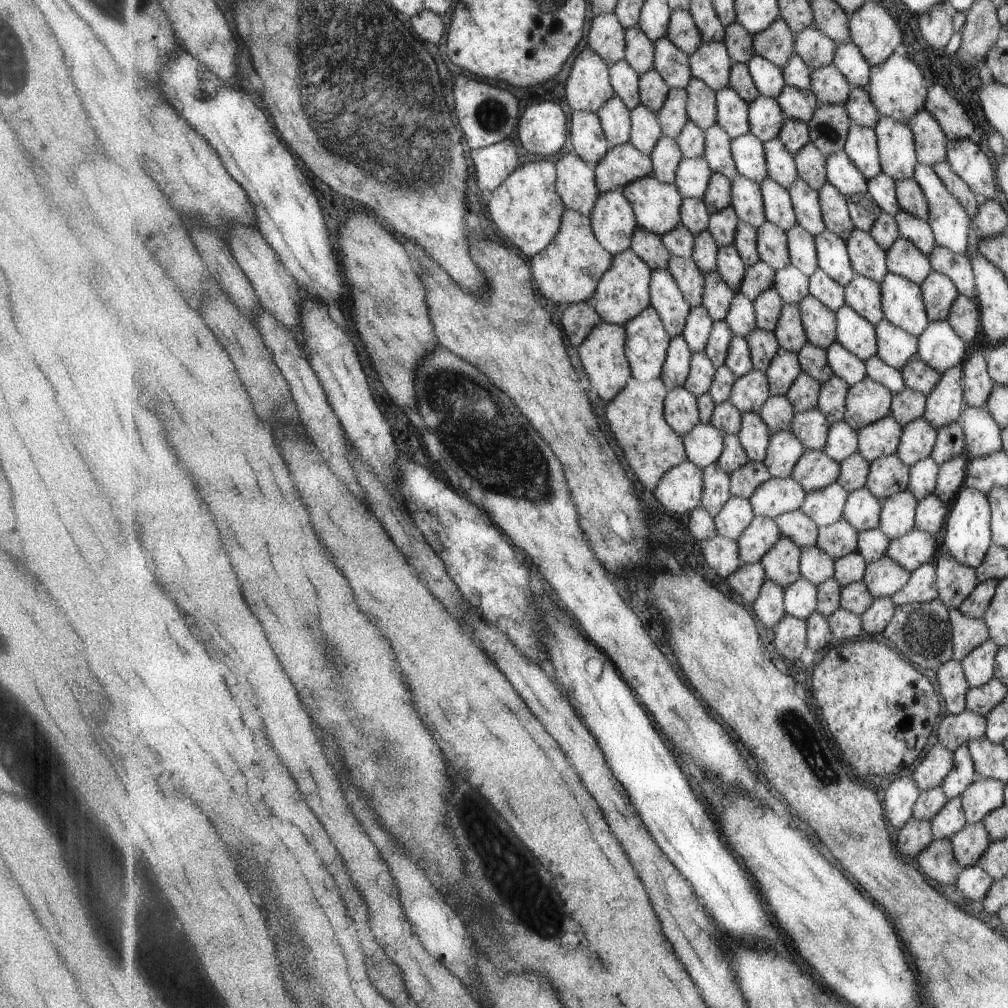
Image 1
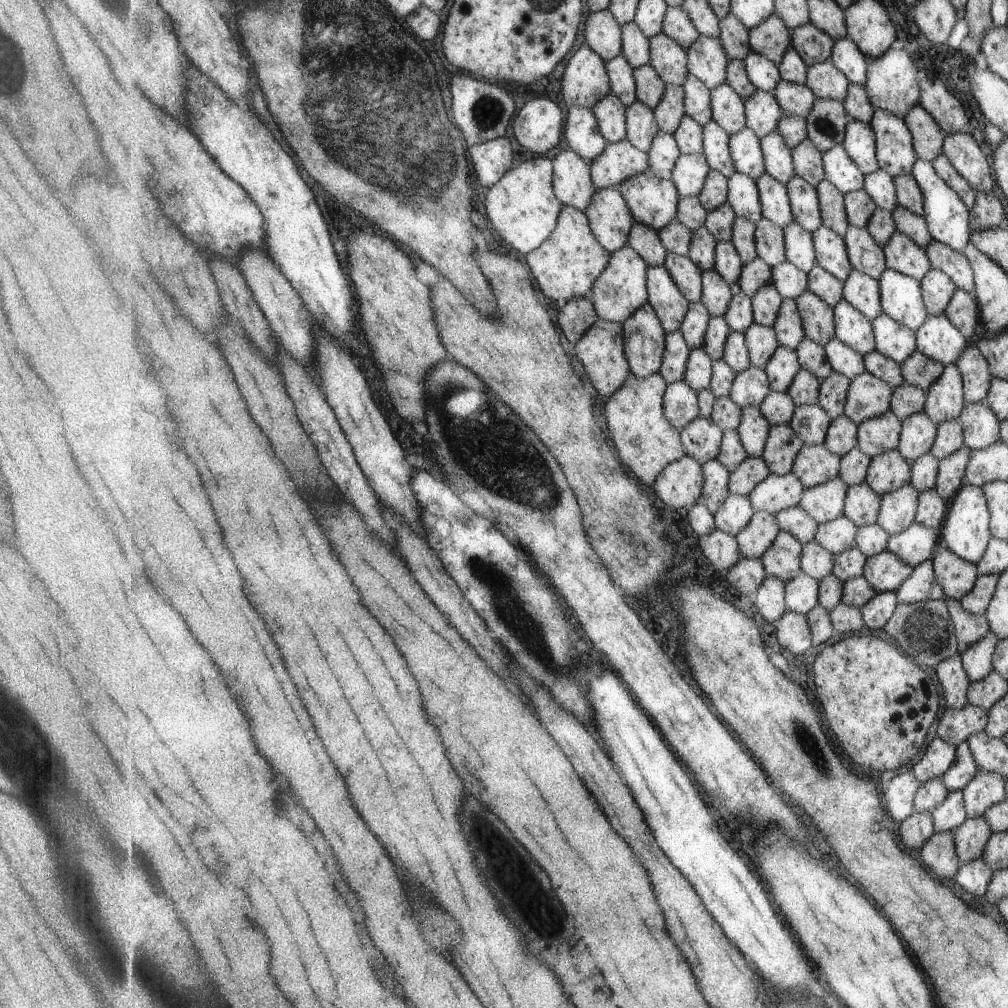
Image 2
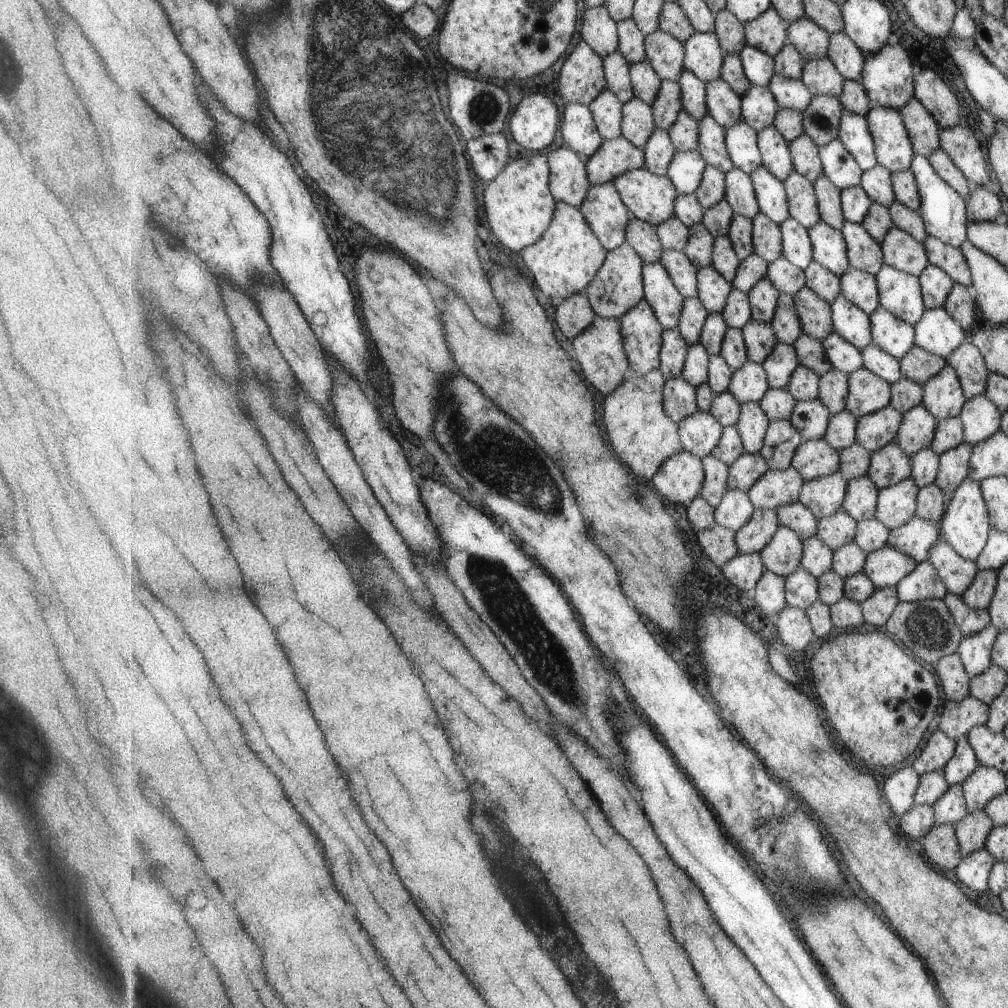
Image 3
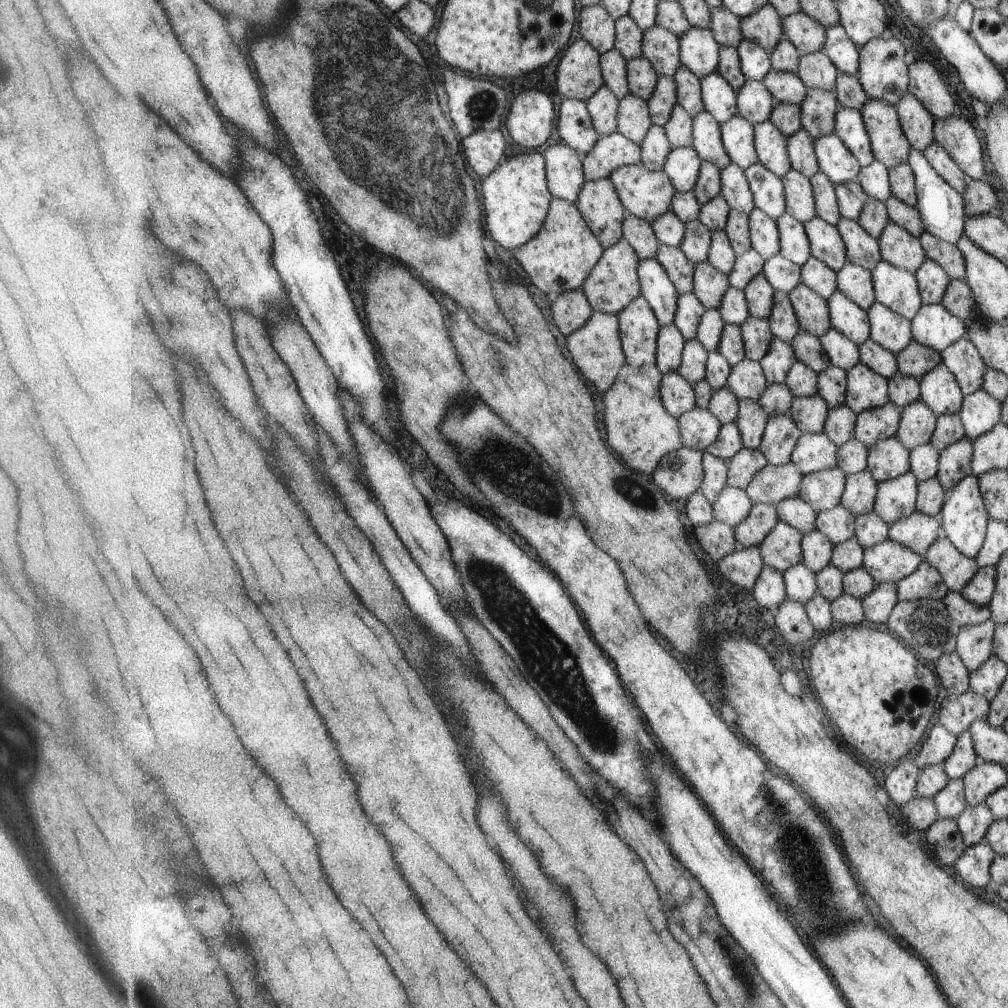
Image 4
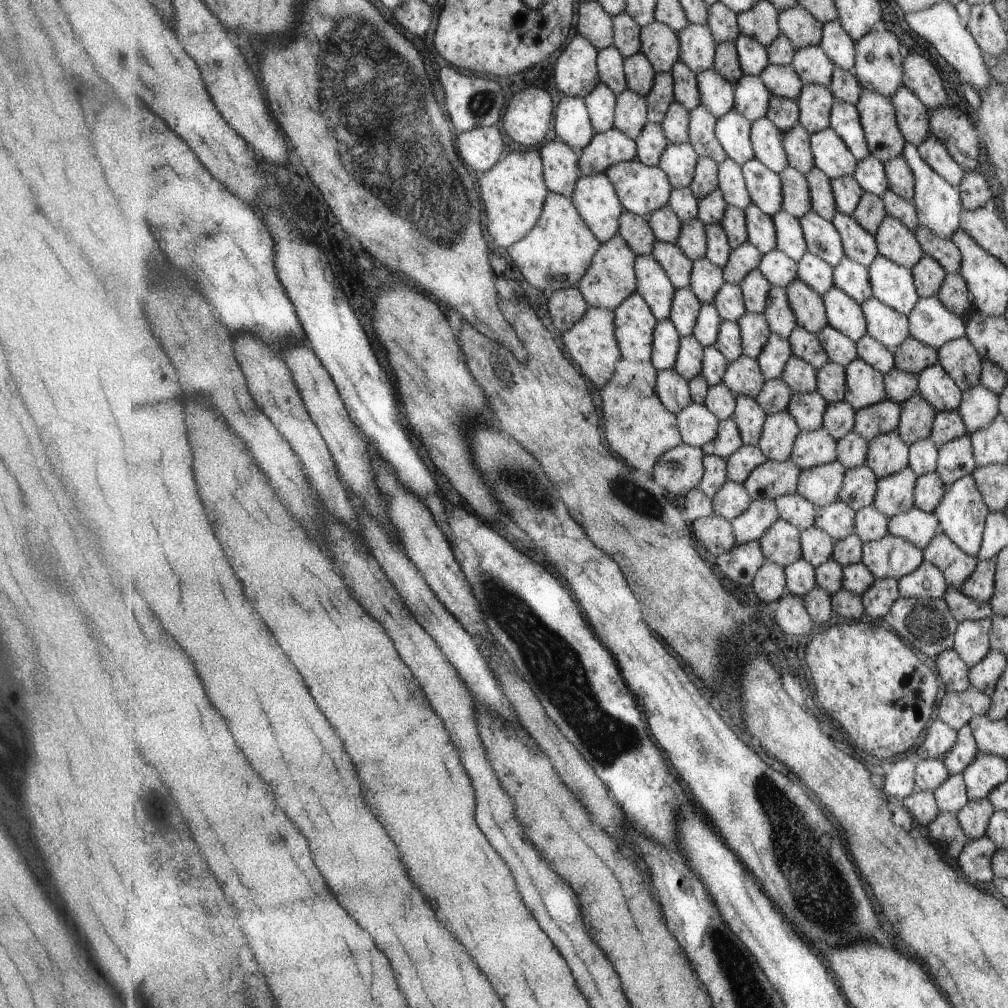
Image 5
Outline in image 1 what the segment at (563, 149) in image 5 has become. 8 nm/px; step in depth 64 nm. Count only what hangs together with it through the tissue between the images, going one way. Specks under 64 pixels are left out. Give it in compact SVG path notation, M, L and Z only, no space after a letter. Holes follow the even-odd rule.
M573 152L565 154L556 164L556 186L566 208L591 216L602 195L598 188L596 165L583 160L579 155L575 156Z

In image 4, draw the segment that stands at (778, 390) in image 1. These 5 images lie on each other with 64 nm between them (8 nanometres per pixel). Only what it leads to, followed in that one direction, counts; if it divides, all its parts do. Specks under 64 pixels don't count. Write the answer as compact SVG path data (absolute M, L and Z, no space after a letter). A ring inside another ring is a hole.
M774 336L771 350L767 352L767 356L763 360L760 360L760 363L769 383L785 384L789 370L797 361L794 345L790 341L784 341Z

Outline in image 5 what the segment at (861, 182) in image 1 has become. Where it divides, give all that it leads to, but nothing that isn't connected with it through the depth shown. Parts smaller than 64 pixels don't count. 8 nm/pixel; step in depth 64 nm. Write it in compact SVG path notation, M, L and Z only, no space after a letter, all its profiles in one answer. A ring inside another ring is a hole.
M833 127L812 134L811 148L816 167L823 169L831 180L841 176L853 176L855 169L859 168L858 157L851 152L846 141Z

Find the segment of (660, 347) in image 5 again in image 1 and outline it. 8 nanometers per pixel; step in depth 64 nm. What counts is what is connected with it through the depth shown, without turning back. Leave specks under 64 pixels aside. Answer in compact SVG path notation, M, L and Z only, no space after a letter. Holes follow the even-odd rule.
M682 335L673 337L661 377L669 390L683 387L687 383L691 362L692 353L685 338Z

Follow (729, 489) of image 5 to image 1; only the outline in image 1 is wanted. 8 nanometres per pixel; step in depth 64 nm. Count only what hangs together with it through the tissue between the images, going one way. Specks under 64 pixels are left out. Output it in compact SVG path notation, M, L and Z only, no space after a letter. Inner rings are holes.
M733 496L714 520L719 535L738 542L755 516L749 499Z

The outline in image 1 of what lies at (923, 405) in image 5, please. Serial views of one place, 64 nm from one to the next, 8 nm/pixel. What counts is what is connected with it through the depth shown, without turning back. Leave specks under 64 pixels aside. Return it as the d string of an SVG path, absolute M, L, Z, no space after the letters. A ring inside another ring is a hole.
M925 416L903 427L901 444L897 455L913 467L921 460L932 457L938 442L938 430L926 420Z

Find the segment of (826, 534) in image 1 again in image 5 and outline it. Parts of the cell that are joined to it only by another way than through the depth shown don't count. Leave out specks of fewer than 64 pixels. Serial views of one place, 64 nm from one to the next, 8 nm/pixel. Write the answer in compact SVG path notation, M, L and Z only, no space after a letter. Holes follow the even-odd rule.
M839 500L829 506L817 507L816 525L829 533L834 541L845 540L855 533L855 509Z

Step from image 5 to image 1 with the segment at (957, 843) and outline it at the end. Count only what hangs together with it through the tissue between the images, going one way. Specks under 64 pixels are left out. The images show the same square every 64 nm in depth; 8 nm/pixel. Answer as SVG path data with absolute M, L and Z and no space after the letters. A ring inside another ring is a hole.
M950 838L934 839L919 856L919 868L941 886L955 886L963 868L954 854Z

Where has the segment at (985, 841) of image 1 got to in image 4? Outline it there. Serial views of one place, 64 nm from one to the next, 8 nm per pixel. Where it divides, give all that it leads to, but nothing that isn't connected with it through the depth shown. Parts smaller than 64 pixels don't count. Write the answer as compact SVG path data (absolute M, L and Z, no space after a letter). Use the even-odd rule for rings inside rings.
M986 804L977 808L968 805L967 810L956 821L968 849L985 842L991 824L994 823L994 812Z

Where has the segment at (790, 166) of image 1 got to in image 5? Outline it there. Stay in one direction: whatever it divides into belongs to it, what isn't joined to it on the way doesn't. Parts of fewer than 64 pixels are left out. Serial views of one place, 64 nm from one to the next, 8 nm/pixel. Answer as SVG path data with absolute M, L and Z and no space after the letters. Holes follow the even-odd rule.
M769 117L752 122L751 138L756 157L767 168L781 174L790 165L786 146L783 144L783 133Z

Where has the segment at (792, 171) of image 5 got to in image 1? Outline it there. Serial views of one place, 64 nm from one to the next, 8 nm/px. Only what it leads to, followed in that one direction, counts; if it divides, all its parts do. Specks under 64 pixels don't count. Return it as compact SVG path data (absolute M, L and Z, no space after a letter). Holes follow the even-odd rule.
M799 178L791 186L790 196L794 202L798 224L813 236L823 233L827 228L818 192Z

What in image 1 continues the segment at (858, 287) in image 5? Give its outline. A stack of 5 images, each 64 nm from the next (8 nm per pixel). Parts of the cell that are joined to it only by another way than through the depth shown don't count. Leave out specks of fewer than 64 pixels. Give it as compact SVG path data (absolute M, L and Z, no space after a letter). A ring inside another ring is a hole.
M857 274L845 291L846 304L868 322L877 326L886 318L882 308L881 283Z

